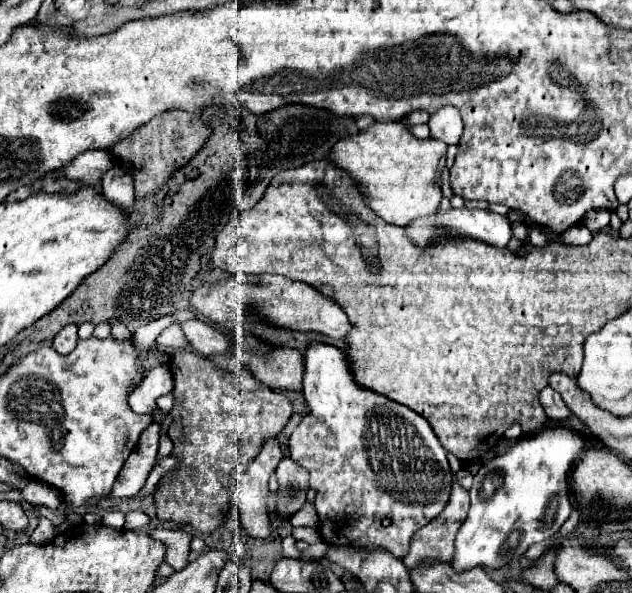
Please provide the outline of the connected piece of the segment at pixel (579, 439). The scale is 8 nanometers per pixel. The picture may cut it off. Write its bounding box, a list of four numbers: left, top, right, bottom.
[452,425,594,573]

